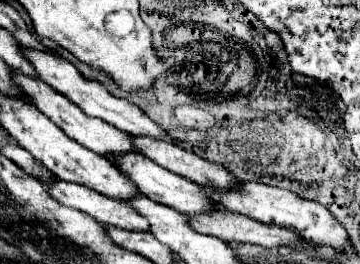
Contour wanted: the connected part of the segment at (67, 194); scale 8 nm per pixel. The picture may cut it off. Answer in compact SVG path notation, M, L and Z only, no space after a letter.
M54 176L54 186L48 186L48 194L64 206L90 214L96 222L102 222L102 226L112 224L124 230L148 230L148 222L140 218L130 204L96 194L88 186L64 182Z

